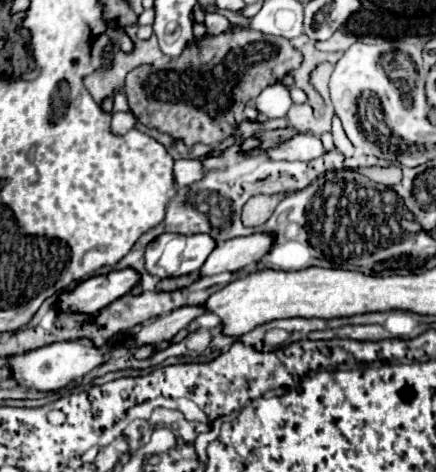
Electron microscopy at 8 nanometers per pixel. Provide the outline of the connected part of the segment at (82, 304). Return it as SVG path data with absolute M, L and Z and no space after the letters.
M134 268L112 270L110 274L88 278L74 292L62 294L58 306L62 312L98 312L128 294L140 282L140 278L142 274Z

